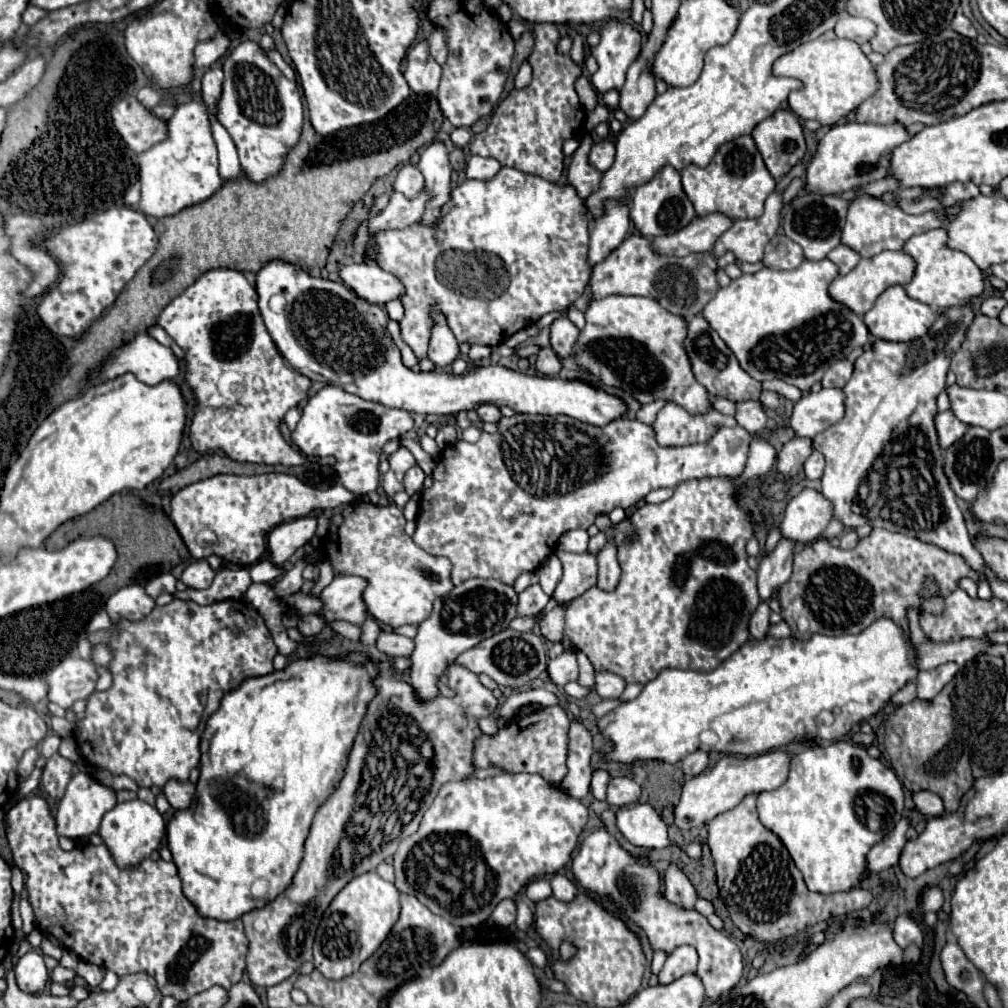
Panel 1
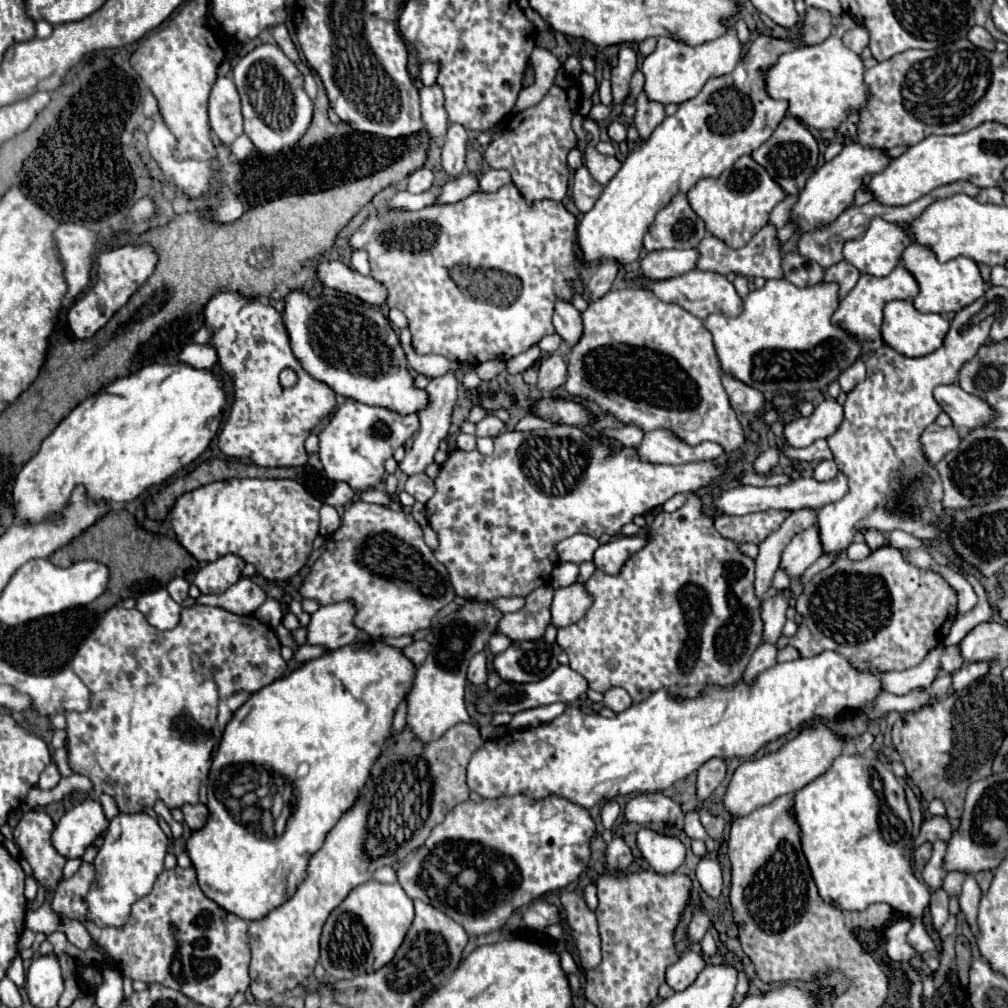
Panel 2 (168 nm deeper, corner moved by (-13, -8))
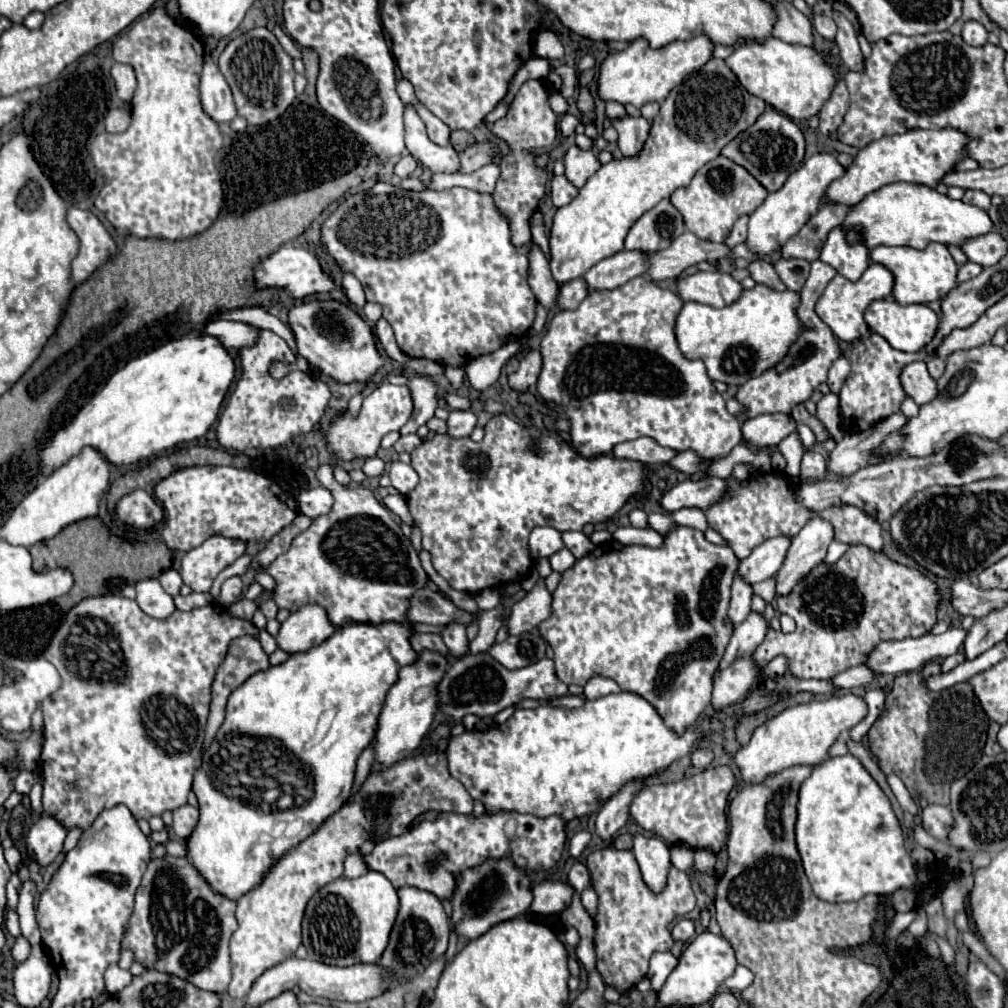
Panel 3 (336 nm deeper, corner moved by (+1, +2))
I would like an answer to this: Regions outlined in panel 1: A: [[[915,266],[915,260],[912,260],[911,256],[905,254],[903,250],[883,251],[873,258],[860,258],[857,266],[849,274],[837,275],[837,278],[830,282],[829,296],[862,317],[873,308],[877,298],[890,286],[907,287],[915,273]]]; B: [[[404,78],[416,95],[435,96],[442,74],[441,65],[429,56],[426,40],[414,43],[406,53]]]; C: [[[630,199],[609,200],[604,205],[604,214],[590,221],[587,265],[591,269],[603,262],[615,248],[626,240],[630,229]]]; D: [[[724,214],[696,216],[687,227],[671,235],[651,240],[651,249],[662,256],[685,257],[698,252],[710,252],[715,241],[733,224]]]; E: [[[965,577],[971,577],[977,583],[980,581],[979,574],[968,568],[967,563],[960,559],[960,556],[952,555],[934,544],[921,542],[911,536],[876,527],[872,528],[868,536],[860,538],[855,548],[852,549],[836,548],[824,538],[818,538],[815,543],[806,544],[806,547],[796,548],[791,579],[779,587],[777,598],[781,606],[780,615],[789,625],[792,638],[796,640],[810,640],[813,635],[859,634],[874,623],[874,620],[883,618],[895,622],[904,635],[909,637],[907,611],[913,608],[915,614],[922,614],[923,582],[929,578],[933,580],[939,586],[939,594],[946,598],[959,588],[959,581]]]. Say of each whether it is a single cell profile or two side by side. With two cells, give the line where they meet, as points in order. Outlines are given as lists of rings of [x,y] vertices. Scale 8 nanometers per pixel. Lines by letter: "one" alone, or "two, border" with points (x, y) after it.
A: one
B: one
C: one
D: one
E: one

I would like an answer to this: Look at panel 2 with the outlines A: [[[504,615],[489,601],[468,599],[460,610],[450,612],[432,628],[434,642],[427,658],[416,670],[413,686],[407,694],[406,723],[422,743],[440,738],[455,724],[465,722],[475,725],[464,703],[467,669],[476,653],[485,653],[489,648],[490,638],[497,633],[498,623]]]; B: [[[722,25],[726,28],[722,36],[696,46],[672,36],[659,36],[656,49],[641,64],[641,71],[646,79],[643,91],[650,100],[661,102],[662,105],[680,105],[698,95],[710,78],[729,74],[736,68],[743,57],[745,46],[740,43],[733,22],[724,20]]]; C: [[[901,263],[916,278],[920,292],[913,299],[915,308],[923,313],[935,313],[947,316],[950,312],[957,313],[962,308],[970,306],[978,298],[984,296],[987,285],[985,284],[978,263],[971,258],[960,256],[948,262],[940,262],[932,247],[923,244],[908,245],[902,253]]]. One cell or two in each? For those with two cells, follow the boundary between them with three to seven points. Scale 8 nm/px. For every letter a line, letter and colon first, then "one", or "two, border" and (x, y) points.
A: one
B: one
C: one

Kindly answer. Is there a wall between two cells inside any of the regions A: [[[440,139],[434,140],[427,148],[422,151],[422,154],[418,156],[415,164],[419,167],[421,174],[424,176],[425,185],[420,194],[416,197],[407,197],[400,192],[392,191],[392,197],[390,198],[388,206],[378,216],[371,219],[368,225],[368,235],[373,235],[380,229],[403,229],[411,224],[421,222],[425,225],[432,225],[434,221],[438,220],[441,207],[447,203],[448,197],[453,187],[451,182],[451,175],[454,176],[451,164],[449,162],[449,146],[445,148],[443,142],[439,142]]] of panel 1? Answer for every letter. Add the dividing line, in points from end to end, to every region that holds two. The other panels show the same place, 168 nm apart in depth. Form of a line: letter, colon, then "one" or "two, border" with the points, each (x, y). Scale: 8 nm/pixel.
A: two, border (423, 187), (431, 194), (431, 197), (425, 205), (420, 221)

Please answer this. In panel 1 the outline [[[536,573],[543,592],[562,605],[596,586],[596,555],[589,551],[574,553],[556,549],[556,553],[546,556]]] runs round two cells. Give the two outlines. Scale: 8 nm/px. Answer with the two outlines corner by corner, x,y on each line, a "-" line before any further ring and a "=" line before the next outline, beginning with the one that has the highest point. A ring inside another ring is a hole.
556,549
556,556
562,563
562,575
552,596
560,605
571,602
596,586
598,567
595,554
589,554
589,551
574,553
=
556,553
546,556
536,573
539,577
538,584
541,585
541,589
551,597
562,575
562,563

